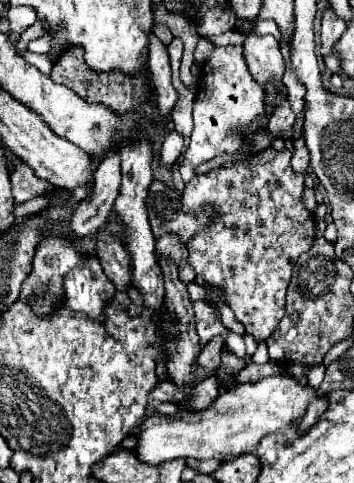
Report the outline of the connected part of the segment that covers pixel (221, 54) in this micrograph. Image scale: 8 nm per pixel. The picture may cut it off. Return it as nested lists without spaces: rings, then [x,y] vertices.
[[[216,45],[200,69],[196,89],[198,93],[194,101],[194,129],[190,135],[190,147],[186,149],[180,161],[180,173],[184,181],[190,181],[194,177],[196,165],[222,153],[232,155],[234,161],[248,163],[252,155],[250,153],[240,155],[238,149],[244,147],[244,139],[250,137],[252,133],[232,135],[230,129],[246,131],[254,119],[264,115],[264,89],[250,75],[240,45],[228,45],[228,47]]]

